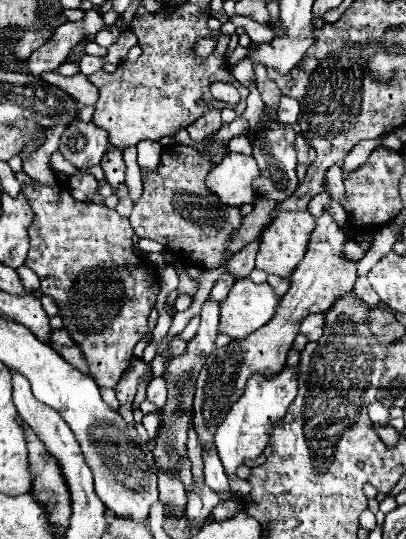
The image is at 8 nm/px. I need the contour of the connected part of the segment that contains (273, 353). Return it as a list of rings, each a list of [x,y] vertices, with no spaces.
[[[323,191],[307,207],[307,211],[317,217],[317,227],[309,239],[309,247],[303,261],[297,265],[297,269],[291,275],[291,287],[281,297],[277,315],[267,325],[251,333],[249,337],[235,339],[227,347],[215,349],[213,355],[207,359],[207,365],[201,369],[201,375],[197,379],[195,407],[193,407],[193,427],[205,451],[213,447],[215,431],[221,425],[223,417],[227,415],[227,409],[231,409],[235,397],[243,395],[247,379],[253,373],[263,373],[271,377],[285,367],[287,353],[293,347],[303,317],[311,313],[325,313],[339,295],[353,289],[353,283],[357,279],[357,261],[347,259],[343,255],[347,235],[337,225],[333,215],[327,211],[329,203],[331,203],[331,195]]]

